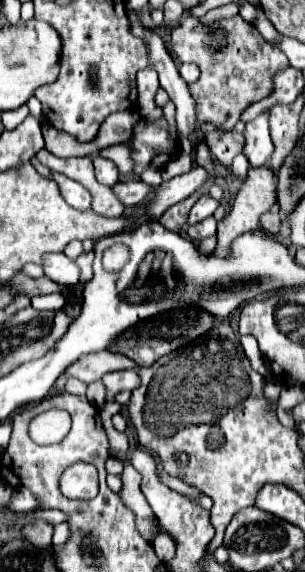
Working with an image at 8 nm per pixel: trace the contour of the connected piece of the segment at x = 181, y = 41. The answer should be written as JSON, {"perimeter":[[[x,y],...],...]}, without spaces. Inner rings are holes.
{"perimeter":[[[189,16],[173,26],[171,44],[173,54],[181,62],[191,62],[201,72],[199,80],[189,84],[189,92],[197,104],[197,120],[223,126],[225,130],[235,128],[247,104],[269,96],[275,74],[289,68],[285,54],[277,46],[271,46],[257,28],[241,16],[213,24],[201,24],[197,18]]]}

